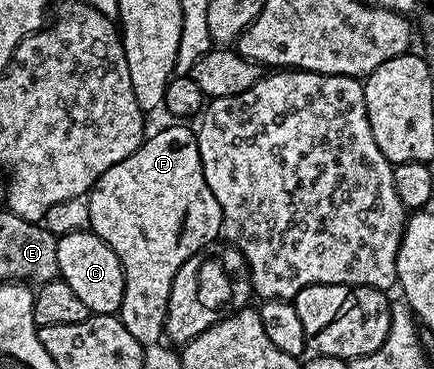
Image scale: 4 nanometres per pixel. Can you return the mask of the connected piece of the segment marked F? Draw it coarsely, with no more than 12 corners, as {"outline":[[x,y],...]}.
{"outline":[[189,124],[151,132],[88,194],[126,276],[116,315],[163,340],[176,271],[220,203]]}

